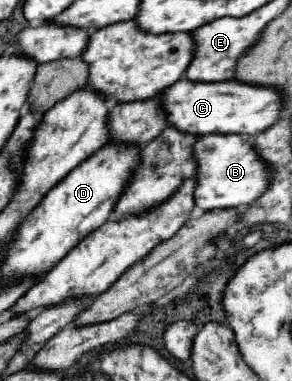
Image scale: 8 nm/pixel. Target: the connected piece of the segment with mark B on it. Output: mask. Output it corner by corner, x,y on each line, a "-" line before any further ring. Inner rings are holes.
240,134
201,136
193,152
198,164
195,205
204,211
248,207
262,197
274,181
274,168

